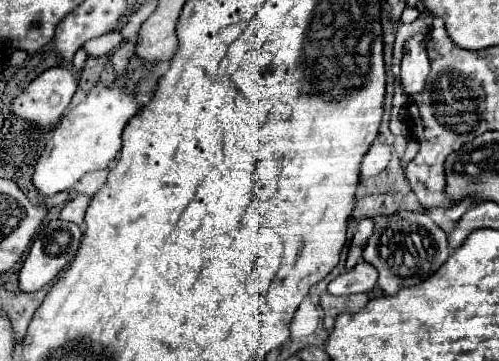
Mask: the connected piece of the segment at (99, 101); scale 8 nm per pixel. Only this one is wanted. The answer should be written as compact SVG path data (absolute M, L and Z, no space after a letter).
M93 87L87 93L87 99L53 129L45 151L35 163L31 181L39 195L51 197L59 191L69 191L85 173L107 169L121 149L121 133L127 121L137 115L139 109L135 97L123 87Z

